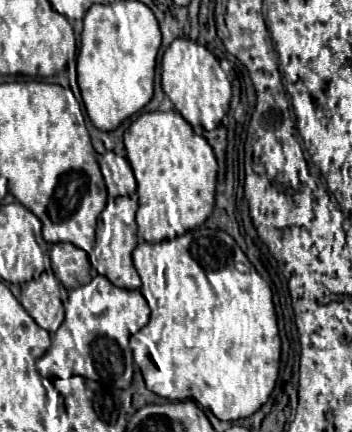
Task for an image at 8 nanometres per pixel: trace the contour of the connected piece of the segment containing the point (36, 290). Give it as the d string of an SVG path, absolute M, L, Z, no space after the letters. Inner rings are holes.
M49 270L43 272L37 280L31 280L23 286L21 306L49 334L55 334L65 318L60 290L59 281Z

